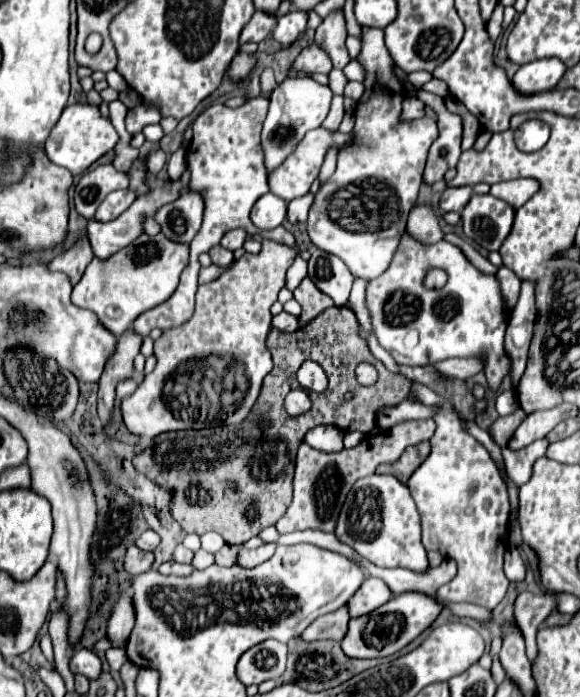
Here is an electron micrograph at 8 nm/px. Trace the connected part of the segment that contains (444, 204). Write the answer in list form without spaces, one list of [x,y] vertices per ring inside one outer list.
[[[448,187],[442,193],[442,197],[440,197],[438,209],[442,213],[446,213],[446,211],[460,211],[468,203],[468,199],[472,197],[470,191],[472,191],[472,187]]]

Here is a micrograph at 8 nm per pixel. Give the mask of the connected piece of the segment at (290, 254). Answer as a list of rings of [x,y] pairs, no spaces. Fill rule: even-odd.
[[[264,239],[262,251],[258,255],[244,253],[216,281],[198,287],[196,311],[192,319],[188,319],[180,327],[166,329],[164,335],[160,335],[154,341],[154,357],[158,359],[154,371],[146,375],[144,381],[138,385],[138,389],[122,401],[122,417],[130,433],[156,437],[164,431],[238,425],[248,417],[260,393],[262,379],[272,369],[272,357],[270,357],[270,351],[266,349],[266,335],[272,323],[270,307],[278,299],[278,291],[284,287],[284,275],[288,267],[292,265],[294,257],[296,253],[290,247]]]

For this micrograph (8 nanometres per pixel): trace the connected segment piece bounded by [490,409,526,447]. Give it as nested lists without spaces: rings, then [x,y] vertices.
[[[516,409],[512,415],[508,415],[508,417],[498,417],[496,421],[494,421],[494,425],[490,427],[490,435],[494,437],[494,441],[500,445],[500,447],[504,447],[506,443],[508,443],[508,439],[514,435],[514,431],[518,429],[518,425],[522,423],[522,419],[526,417],[526,413],[522,411],[522,409]]]

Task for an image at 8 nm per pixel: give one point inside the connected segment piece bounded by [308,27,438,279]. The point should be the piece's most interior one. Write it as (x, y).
(359, 214)

